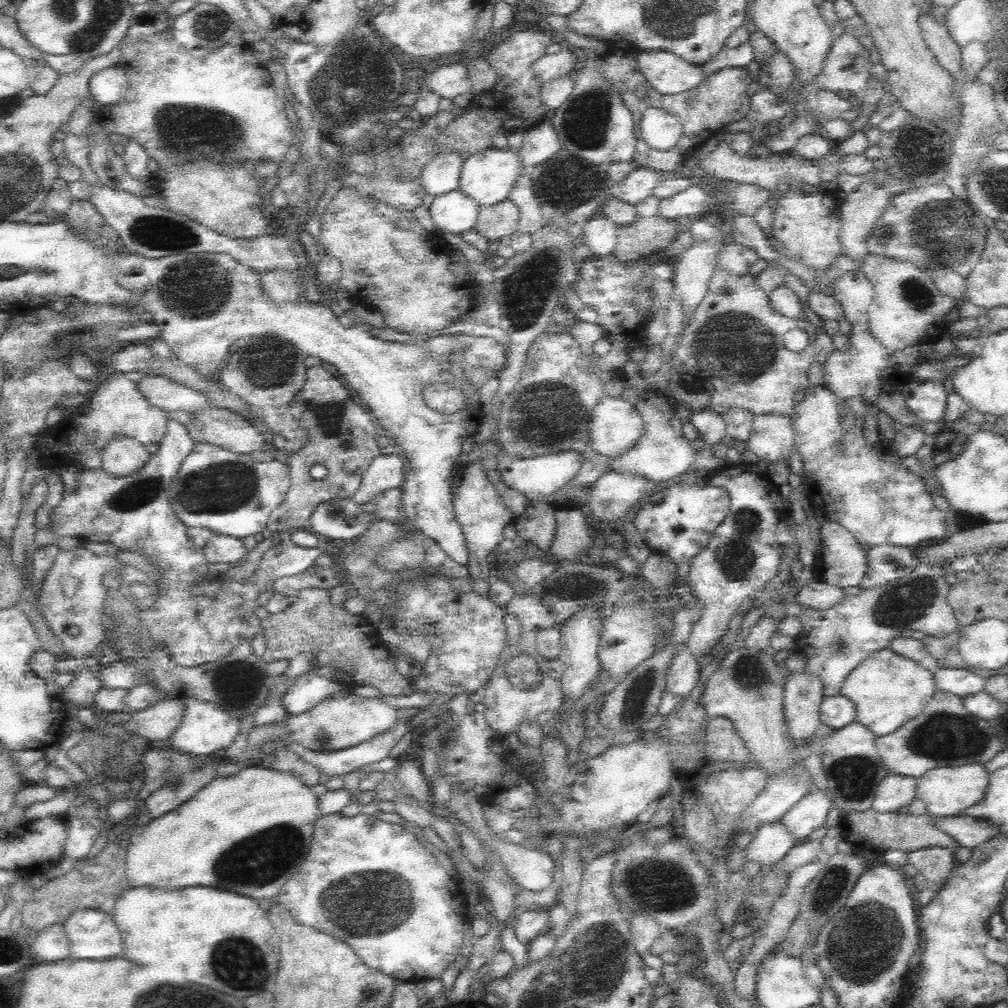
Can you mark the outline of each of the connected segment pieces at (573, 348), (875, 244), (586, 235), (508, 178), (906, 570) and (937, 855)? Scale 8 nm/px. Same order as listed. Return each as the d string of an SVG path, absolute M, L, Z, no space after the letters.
M540 334L530 350L528 360L522 370L522 380L514 388L514 392L504 398L502 408L498 410L498 434L500 434L500 446L504 452L508 452L514 458L538 458L542 454L552 454L558 450L576 450L582 452L584 464L576 478L568 482L562 490L550 496L554 502L552 506L556 510L580 510L584 518L588 520L588 526L598 524L596 516L590 514L590 494L592 486L598 478L602 478L606 472L610 472L612 458L600 456L590 448L590 420L592 410L596 404L600 404L600 396L606 394L606 384L598 378L598 372L594 370L582 370L578 366L578 360L586 358L582 352L582 346L568 334Z
M942 182L920 188L910 186L910 190L892 196L868 234L868 250L874 256L918 264L924 272L928 272L926 264L932 262L968 278L982 258L986 238L988 228L984 226L984 216L968 206L966 198L956 198L952 188Z
M594 216L582 230L582 244L586 244L592 254L600 254L600 256L610 254L610 258L612 258L618 228L620 226L614 224L610 218Z
M490 148L486 152L474 154L470 158L464 160L464 166L460 170L460 182L458 182L458 190L462 194L466 194L468 198L472 198L474 202L478 202L478 206L496 206L504 200L508 200L508 194L516 182L516 178L522 172L522 158L520 154L512 154L508 148L500 150L500 148Z
M898 544L870 546L866 552L866 574L860 580L860 588L876 588L908 576L920 564L918 550Z
M928 848L928 850L916 850L908 854L908 864L912 864L918 874L922 874L928 882L928 890L934 894L940 892L940 888L950 878L954 866L954 854L956 848Z

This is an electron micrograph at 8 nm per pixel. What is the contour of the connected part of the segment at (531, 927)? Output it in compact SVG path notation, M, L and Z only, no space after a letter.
M520 908L514 920L514 932L522 946L530 946L530 942L550 930L550 914L548 908Z

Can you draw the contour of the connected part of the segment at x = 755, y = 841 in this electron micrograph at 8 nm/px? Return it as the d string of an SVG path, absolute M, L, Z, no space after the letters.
M774 822L758 828L754 838L748 842L746 860L756 860L762 866L774 866L794 846L796 846L796 840L792 838L792 834L780 822Z

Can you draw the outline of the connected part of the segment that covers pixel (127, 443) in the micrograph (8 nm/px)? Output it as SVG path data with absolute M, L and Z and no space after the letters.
M114 438L102 450L102 470L112 478L128 478L138 474L150 458L152 454L146 450L146 446L134 438Z

